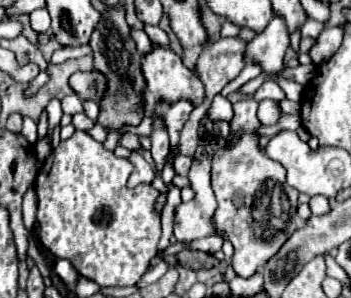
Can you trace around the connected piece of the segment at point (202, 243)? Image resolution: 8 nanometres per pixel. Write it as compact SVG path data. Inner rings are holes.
M217 235L197 239L190 243L176 242L171 244L171 247L167 247L167 249L163 249L161 252L158 252L158 255L164 258L170 254L177 254L181 252L181 250L197 250L213 254L216 251L221 250L223 242L223 239Z

